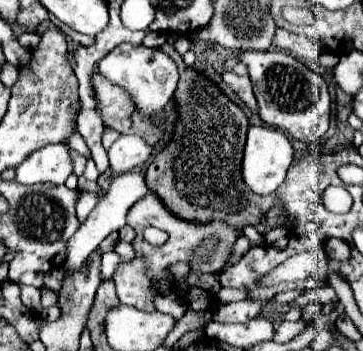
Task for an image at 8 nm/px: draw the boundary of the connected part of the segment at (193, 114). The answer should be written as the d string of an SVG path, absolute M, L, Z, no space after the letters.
M161 45L161 51L167 53L181 71L175 93L179 121L171 143L159 155L155 155L145 171L145 183L149 191L159 195L165 207L185 221L209 223L213 219L221 219L231 227L241 223L241 229L245 225L259 223L261 217L277 205L277 197L255 195L241 179L243 147L249 127L245 113L231 103L215 83L187 67L171 45Z

